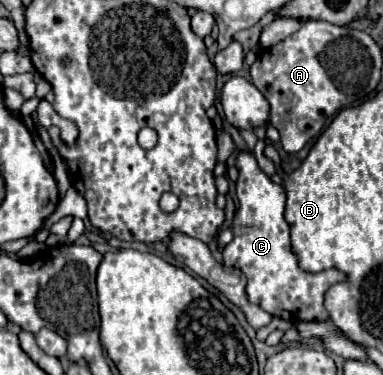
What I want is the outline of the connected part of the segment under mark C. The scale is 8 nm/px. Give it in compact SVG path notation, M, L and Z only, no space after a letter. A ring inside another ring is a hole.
M240 152L236 160L240 172L236 182L238 210L232 220L232 242L224 248L224 266L240 268L246 276L246 294L248 302L264 308L268 314L288 320L288 322L312 322L328 320L324 308L326 290L344 280L340 270L324 272L304 272L298 266L298 258L292 252L290 224L284 218L286 210L286 192L280 184L274 184L256 164L256 158L250 152Z

